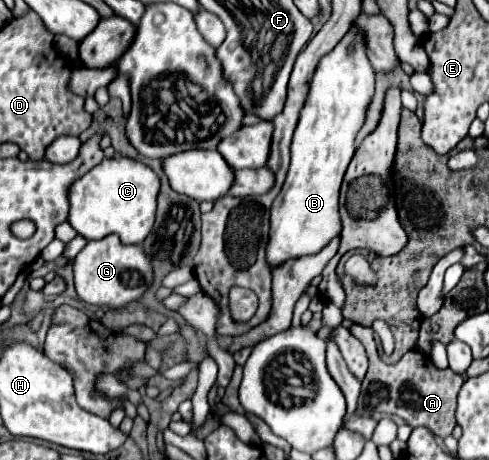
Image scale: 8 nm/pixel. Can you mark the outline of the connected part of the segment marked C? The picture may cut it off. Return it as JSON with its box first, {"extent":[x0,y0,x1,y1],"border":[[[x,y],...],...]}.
{"extent":[68,157,160,245],"border":[[[128,157],[104,159],[70,187],[68,223],[88,241],[118,233],[122,243],[138,245],[154,227],[158,193],[160,177],[148,165]]]}

